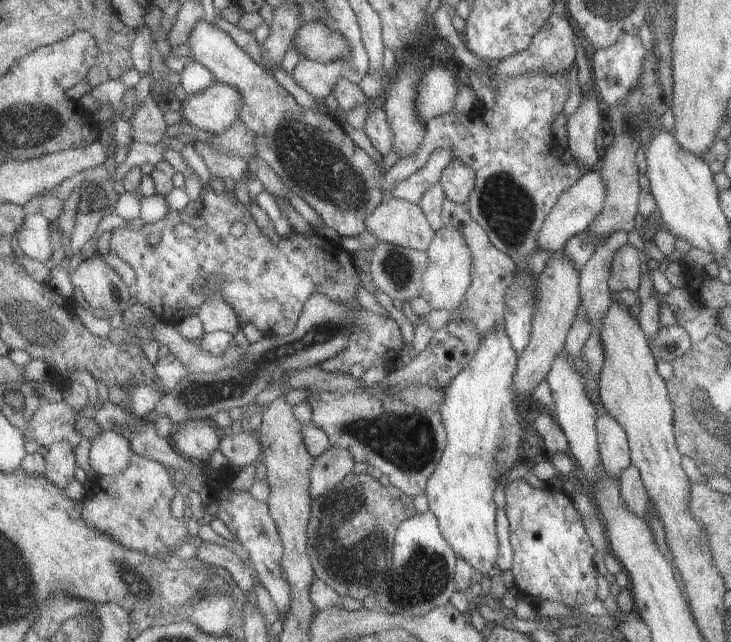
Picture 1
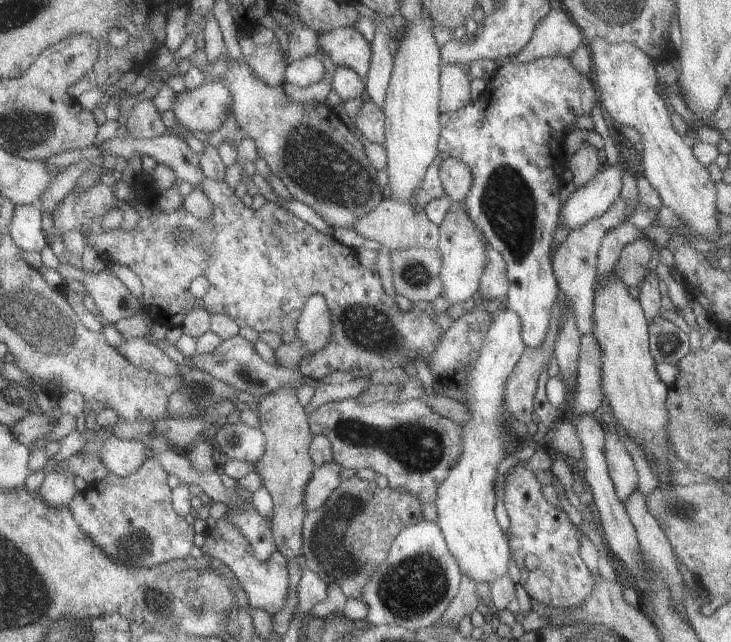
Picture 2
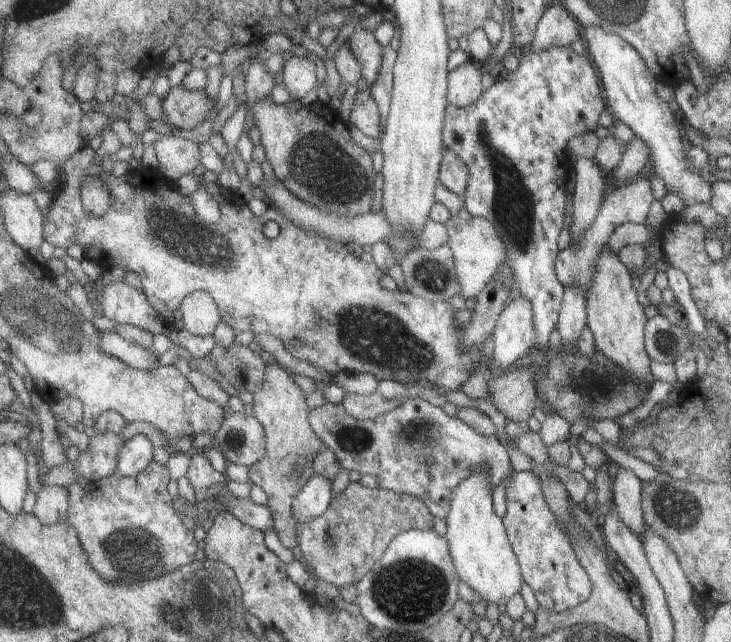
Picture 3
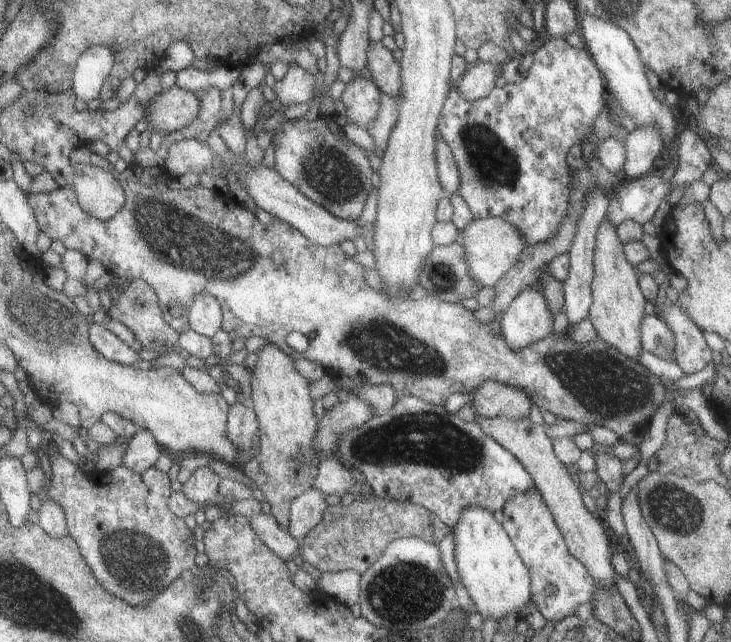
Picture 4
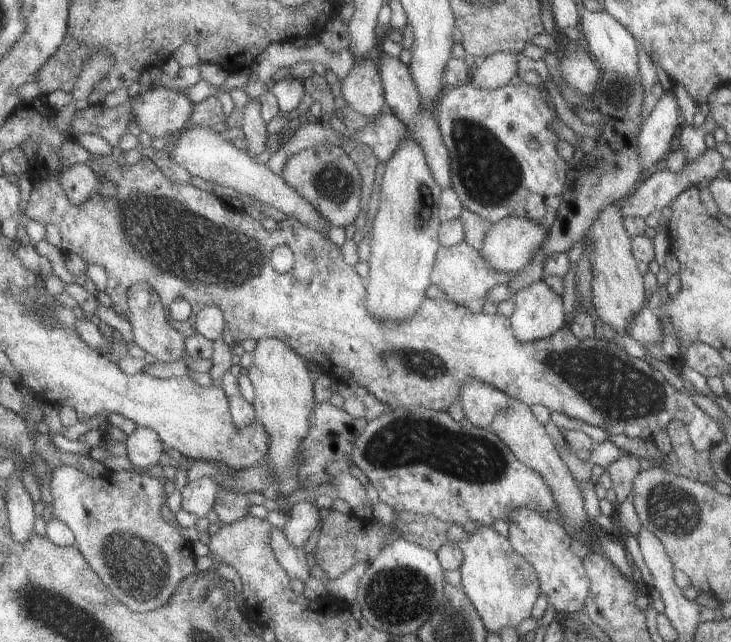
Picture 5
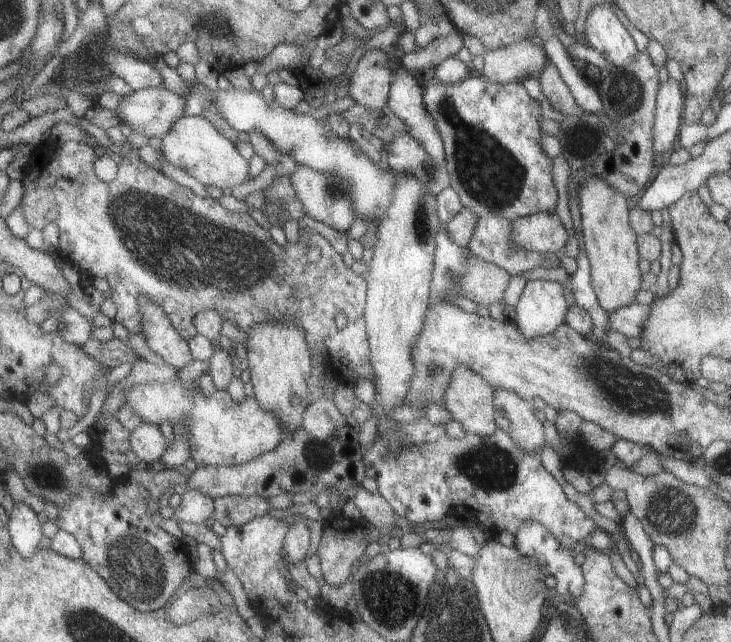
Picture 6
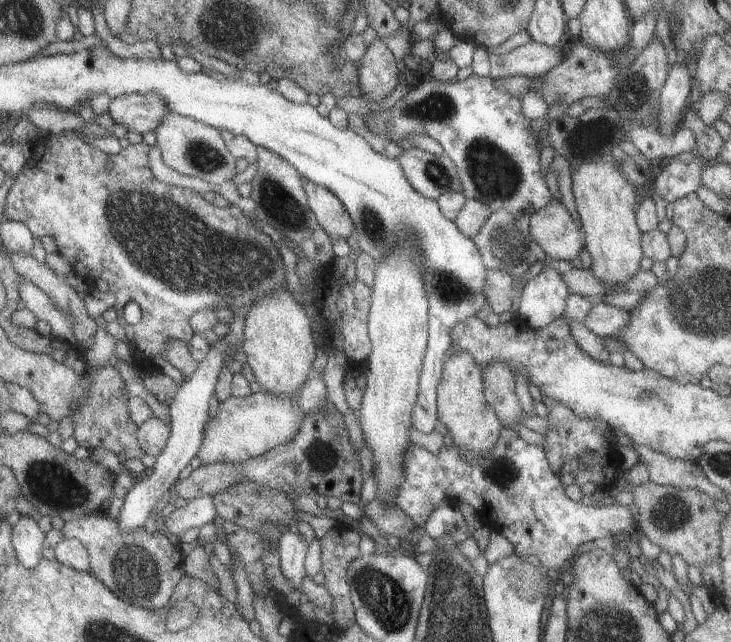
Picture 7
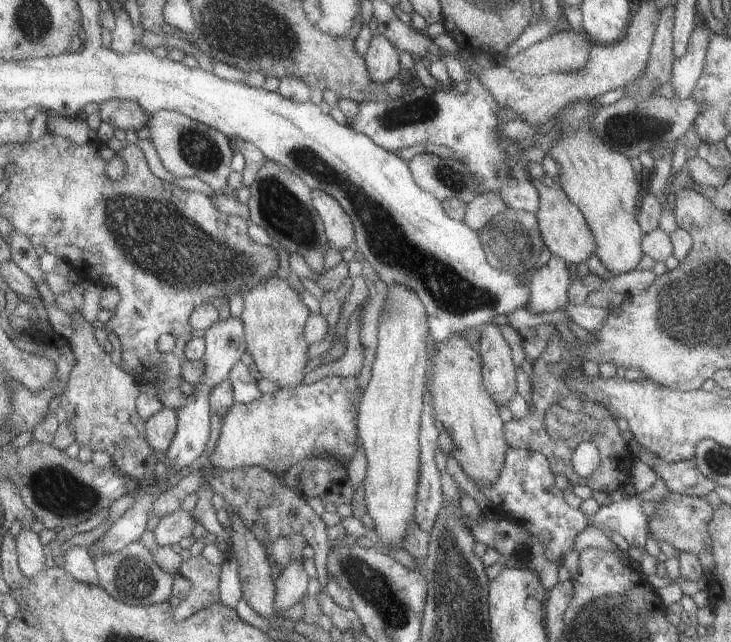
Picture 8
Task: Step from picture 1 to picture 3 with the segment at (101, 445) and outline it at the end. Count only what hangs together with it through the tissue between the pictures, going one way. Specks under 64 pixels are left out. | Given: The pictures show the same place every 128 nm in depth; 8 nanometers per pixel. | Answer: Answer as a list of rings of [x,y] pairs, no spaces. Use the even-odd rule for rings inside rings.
[[[139,434],[127,440],[119,450],[117,472],[121,476],[138,476],[146,471],[153,461],[153,452],[156,447],[147,436]]]

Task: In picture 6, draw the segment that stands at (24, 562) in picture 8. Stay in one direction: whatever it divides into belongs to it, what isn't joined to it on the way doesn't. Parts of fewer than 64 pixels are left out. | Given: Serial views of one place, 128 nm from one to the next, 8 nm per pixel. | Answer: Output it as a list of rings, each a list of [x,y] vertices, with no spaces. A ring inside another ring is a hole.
[[[14,503],[10,513],[12,543],[25,558],[32,557],[43,540],[43,530],[37,513],[25,503]]]

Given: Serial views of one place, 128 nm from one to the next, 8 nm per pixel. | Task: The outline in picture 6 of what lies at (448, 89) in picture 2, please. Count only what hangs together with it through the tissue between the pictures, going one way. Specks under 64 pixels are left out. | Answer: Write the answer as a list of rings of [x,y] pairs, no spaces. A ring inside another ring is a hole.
[[[523,39],[498,49],[486,49],[482,57],[483,66],[479,74],[492,83],[521,82],[526,77],[536,77],[545,66],[545,63],[548,62],[545,51],[528,39]]]

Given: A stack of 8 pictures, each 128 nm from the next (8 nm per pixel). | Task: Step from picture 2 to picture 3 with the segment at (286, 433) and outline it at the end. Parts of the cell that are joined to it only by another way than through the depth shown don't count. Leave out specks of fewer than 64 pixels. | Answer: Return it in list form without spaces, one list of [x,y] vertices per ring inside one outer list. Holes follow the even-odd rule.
[[[278,363],[268,364],[263,384],[255,390],[254,416],[266,430],[266,456],[249,468],[249,480],[261,487],[268,496],[267,506],[273,514],[274,531],[281,544],[292,550],[298,544],[298,522],[293,516],[293,500],[307,480],[314,475],[312,461],[317,450],[324,446],[307,424],[307,404],[299,386],[291,380],[291,374]]]

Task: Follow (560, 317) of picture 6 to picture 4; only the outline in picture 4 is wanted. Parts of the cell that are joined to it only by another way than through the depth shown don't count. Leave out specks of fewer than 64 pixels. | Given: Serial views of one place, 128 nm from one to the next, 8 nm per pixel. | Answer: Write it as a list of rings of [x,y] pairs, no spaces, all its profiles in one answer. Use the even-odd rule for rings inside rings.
[[[532,286],[511,300],[496,329],[509,350],[519,350],[550,335],[553,320],[543,296]]]

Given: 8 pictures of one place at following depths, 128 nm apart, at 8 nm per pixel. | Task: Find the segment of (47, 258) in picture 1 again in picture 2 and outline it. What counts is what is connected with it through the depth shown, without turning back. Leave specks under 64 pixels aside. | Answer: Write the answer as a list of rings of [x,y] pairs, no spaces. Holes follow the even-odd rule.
[[[36,204],[17,206],[11,222],[11,237],[19,249],[41,254],[49,245],[44,230],[44,212]]]

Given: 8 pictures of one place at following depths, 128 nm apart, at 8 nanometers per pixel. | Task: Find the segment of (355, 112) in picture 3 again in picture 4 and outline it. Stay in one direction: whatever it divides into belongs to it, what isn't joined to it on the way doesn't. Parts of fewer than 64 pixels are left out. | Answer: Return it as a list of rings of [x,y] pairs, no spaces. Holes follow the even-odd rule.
[[[361,73],[346,83],[340,100],[345,105],[348,122],[366,129],[375,119],[379,107],[380,91]]]

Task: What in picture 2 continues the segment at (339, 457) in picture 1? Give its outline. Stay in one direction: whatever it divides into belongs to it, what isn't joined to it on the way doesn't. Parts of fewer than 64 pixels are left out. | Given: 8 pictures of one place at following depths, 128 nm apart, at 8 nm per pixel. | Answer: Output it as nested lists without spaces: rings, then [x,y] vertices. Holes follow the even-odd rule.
[[[325,462],[314,468],[311,480],[306,484],[303,504],[306,511],[315,510],[324,504],[329,494],[340,484],[339,471],[341,466],[337,462]]]

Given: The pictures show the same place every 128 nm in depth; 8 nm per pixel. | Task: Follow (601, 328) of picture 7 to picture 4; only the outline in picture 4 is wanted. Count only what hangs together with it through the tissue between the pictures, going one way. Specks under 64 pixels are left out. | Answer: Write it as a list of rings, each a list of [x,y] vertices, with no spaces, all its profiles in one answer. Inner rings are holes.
[[[645,315],[639,328],[641,351],[649,352],[659,359],[673,361],[674,335],[657,315]]]

